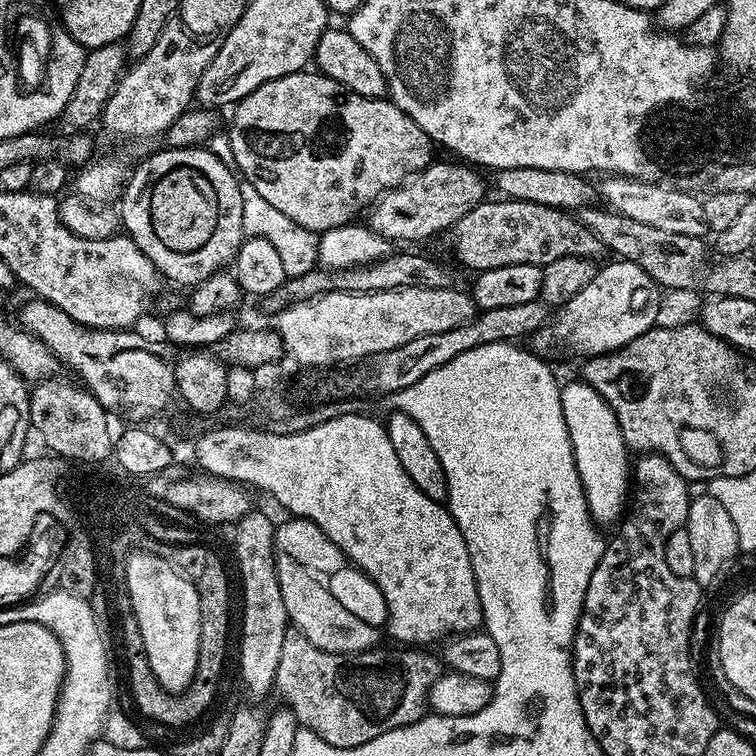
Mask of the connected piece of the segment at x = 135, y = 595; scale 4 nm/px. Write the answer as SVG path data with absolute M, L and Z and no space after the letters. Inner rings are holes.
M129 551L123 564L122 584L134 606L148 671L165 692L185 692L198 666L200 603L196 585L152 553Z

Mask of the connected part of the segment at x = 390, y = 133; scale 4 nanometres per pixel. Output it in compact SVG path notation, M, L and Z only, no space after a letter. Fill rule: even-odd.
M318 70L274 78L242 98L231 112L232 125L226 129L226 135L239 175L254 186L270 206L282 210L282 214L298 222L298 226L317 234L355 221L355 216L375 204L383 193L403 184L434 160L434 145L422 126L398 110L391 99L375 100L354 94L354 90L342 87Z

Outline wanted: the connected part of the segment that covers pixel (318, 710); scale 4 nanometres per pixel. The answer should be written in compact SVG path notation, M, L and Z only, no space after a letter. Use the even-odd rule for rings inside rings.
M289 634L282 646L282 658L278 658L275 691L280 691L281 701L287 702L296 715L296 723L301 728L309 728L318 738L330 742L330 746L353 748L386 734L398 726L413 724L426 712L426 697L433 682L442 675L442 664L428 653L428 650L417 650L412 646L392 648L377 646L359 654L342 652L323 652L318 650L304 636Z

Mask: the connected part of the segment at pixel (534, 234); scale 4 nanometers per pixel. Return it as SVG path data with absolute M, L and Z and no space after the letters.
M507 198L485 202L474 206L452 229L452 248L456 256L468 268L473 268L473 273L479 274L486 270L494 270L498 266L514 266L515 264L546 265L554 262L554 258L577 256L587 260L599 261L600 255L605 255L606 249L602 242L582 226L582 222L575 215L562 208L547 208L538 206L534 202L524 202Z

